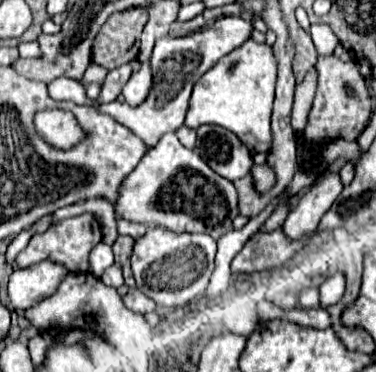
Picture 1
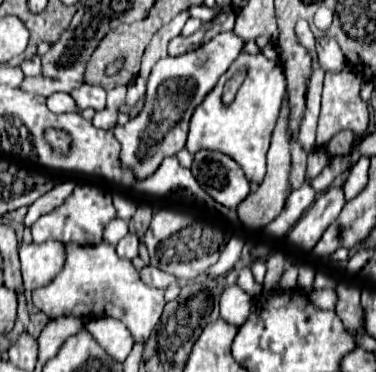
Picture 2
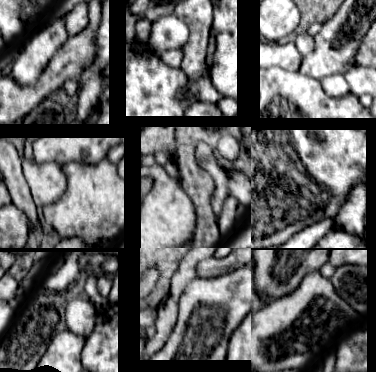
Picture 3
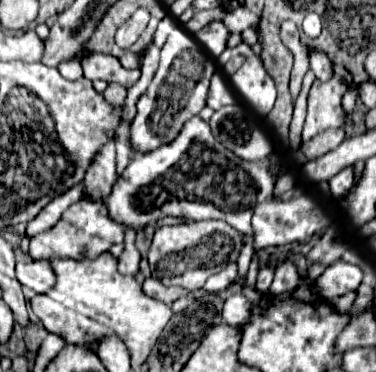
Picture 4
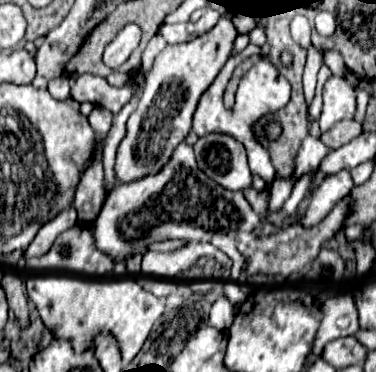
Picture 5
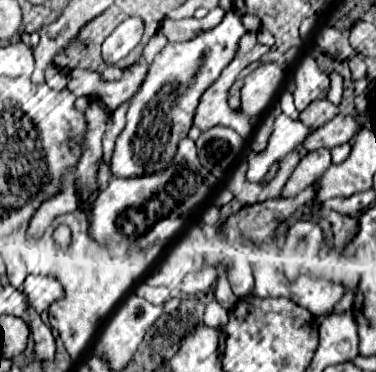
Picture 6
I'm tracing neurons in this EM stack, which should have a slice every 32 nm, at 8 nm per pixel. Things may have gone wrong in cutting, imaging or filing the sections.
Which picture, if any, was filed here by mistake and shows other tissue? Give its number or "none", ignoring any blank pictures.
none

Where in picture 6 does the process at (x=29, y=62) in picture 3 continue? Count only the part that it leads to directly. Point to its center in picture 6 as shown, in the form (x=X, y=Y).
(x=313, y=165)

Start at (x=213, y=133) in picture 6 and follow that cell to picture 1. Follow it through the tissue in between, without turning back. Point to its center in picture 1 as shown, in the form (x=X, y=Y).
(x=222, y=149)

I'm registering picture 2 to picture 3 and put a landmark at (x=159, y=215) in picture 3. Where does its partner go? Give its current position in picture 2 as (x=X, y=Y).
(x=253, y=102)

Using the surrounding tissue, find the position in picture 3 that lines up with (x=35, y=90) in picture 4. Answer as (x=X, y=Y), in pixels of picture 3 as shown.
(x=295, y=103)

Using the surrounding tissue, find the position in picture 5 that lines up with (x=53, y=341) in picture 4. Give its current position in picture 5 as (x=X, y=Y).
(x=49, y=330)

